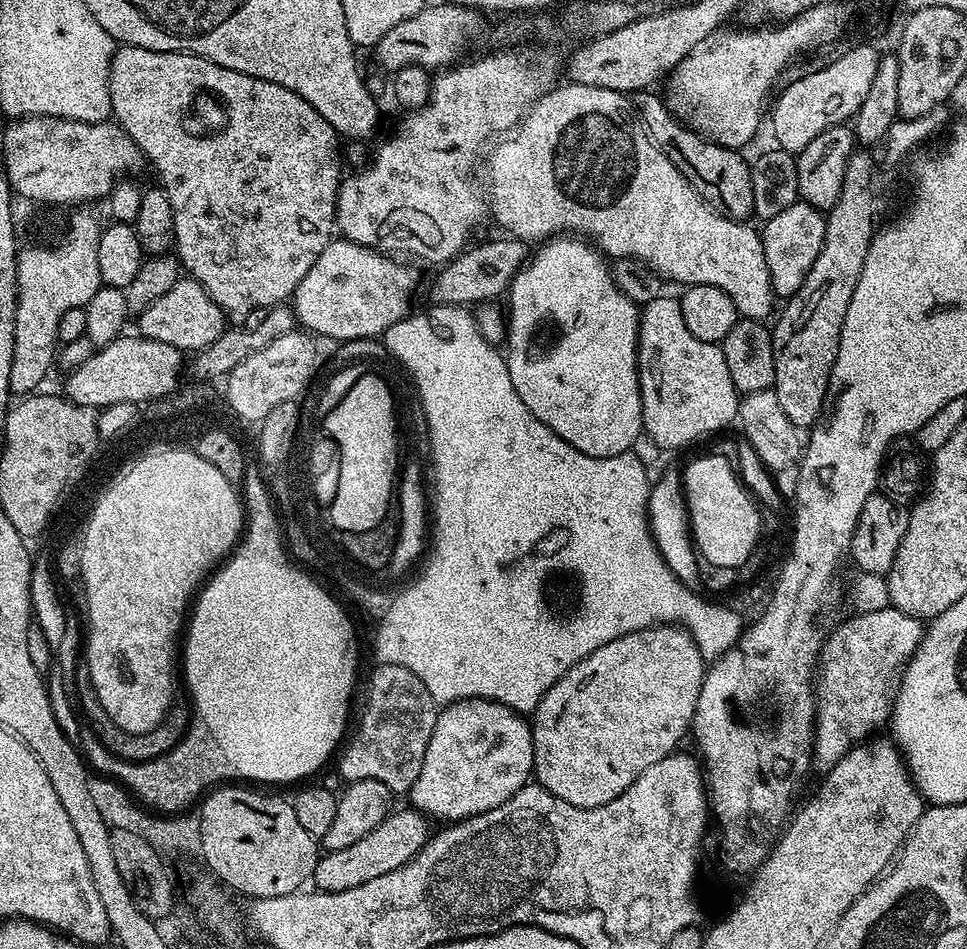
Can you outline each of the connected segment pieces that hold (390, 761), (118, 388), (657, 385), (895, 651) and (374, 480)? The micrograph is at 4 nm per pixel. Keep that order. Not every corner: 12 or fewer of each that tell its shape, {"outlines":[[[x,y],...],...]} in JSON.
{"outlines":[[[377,663],[344,782],[406,794],[438,705],[406,666]],[[139,334],[99,345],[62,389],[99,410],[160,400],[180,349]],[[675,295],[643,305],[644,432],[684,448],[737,419],[724,349]],[[891,606],[827,633],[812,759],[889,723],[926,631]],[[365,374],[323,417],[344,451],[340,528],[372,528],[394,491],[392,404]]]}

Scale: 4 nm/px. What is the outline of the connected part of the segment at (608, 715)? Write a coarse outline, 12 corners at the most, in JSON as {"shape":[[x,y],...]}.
{"shape":[[683,626],[582,658],[531,713],[535,783],[614,802],[689,735]]}

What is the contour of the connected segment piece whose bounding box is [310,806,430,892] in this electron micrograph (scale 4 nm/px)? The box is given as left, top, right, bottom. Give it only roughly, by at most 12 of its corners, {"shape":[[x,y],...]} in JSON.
{"shape":[[411,806],[343,850],[324,852],[311,883],[354,890],[406,866],[428,843]]}

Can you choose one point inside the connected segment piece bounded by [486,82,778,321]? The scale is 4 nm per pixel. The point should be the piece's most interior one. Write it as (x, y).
(580, 162)

